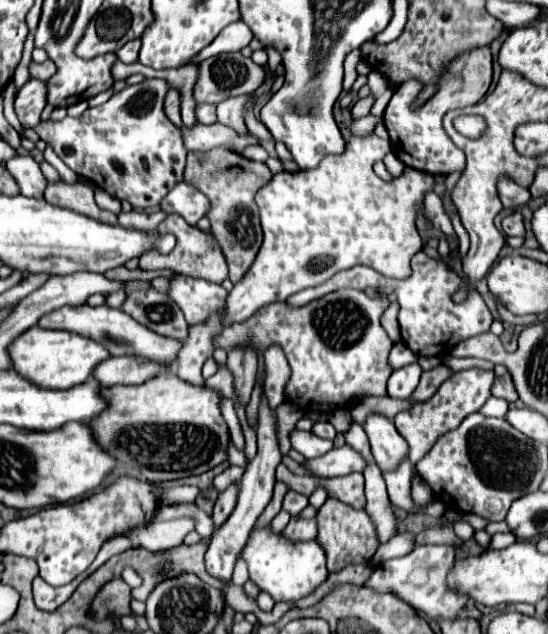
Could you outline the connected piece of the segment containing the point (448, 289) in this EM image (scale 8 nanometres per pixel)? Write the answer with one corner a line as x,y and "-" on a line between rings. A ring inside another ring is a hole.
422,250
414,254
414,274
410,278
404,278
404,280
386,278
366,266
354,266
354,268
334,274
330,280
326,280
320,286
296,292
294,296
288,298
288,304
294,308
300,308
312,300
318,300
318,298
322,298
334,290
342,290
342,288
358,288
358,290
378,288
378,290
392,292
400,304
402,340
416,356
442,356
442,354
446,356
452,352
452,348
458,342
490,330
490,324
494,320
488,306
484,304
484,300
478,292
470,294
470,298
462,304
452,302
454,290
462,288
462,278
456,272
452,272
444,262
430,258

